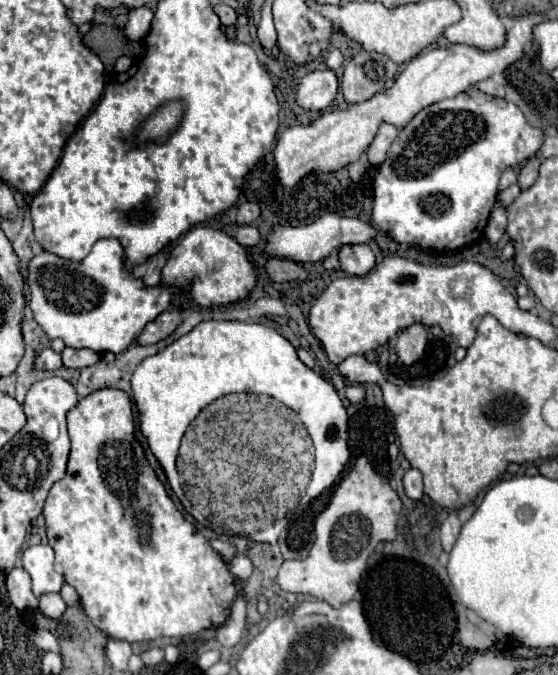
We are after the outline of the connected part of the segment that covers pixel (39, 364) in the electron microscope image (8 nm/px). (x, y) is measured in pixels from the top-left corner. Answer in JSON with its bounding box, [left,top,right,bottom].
[36,348,62,370]

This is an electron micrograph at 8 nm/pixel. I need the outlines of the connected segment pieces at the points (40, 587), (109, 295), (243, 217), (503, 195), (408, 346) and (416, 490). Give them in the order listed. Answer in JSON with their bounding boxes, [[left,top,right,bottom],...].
[[22,544,64,598],[26,238,180,354],[236,202,260,224],[498,184,520,208],[396,322,428,366],[404,468,424,500]]

